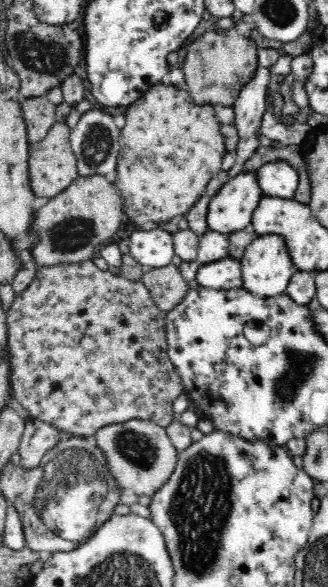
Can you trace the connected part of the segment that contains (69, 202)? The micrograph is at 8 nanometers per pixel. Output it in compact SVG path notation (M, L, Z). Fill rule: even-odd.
M78 175L62 193L51 197L33 215L31 233L38 243L32 249L38 268L46 265L82 264L93 260L94 249L108 241L125 220L120 191L103 175Z

